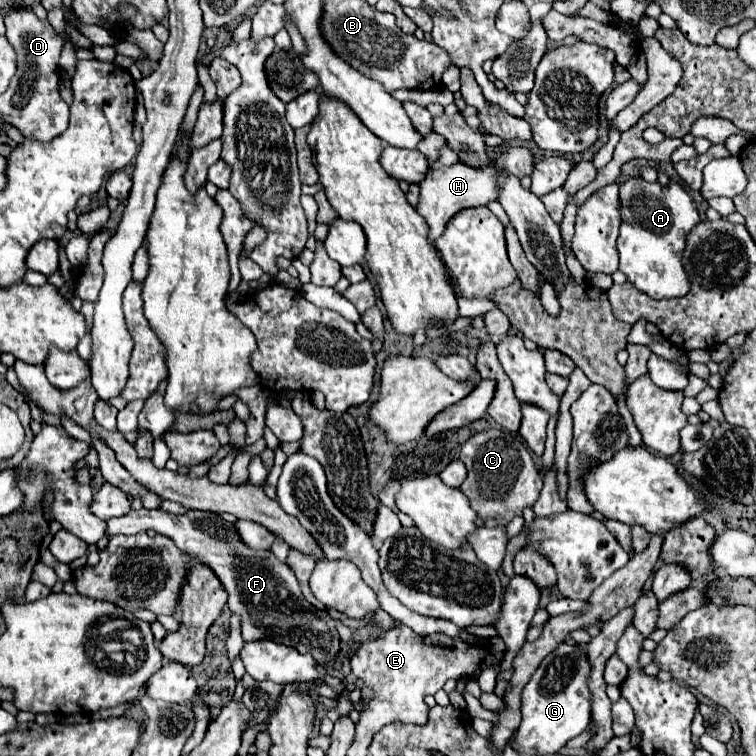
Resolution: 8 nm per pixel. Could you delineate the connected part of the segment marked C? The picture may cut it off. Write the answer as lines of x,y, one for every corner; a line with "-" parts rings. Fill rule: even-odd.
483,430
471,436
461,448
461,460
469,472
467,480
461,484
461,492
471,500
481,526
505,526
539,498
543,476
539,474
527,444
517,438
517,434
505,430

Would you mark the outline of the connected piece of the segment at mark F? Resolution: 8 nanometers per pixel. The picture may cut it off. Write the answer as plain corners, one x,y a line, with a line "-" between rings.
147,508
131,510
129,514
107,522
107,536
137,534
147,530
155,530
157,534
171,538
179,550
215,570
229,594
229,610
241,618
243,642
273,640
277,644
291,646
301,654
311,654
319,662
329,662
335,658
341,640
329,612
311,606
303,598
293,570
279,562
273,552
249,548
239,538
233,522
225,522
217,512
187,510
185,514
171,514
165,510

